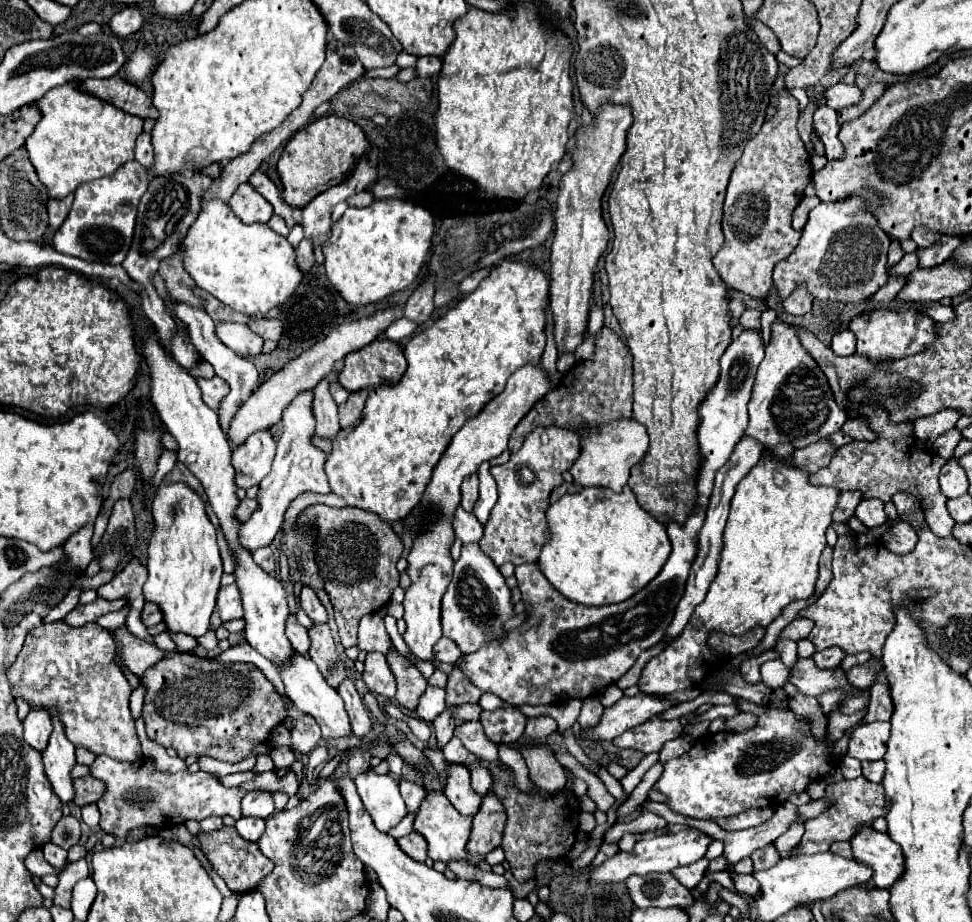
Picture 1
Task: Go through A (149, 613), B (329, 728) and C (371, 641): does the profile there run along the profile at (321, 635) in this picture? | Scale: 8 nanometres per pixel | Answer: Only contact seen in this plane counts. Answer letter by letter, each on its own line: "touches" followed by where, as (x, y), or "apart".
A: apart
B: touches (321, 674)
C: apart

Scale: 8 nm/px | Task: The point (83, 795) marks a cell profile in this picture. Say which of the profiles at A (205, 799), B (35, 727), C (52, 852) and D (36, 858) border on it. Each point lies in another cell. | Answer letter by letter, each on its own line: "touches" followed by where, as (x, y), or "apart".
A: touches (99, 782)
B: apart
C: apart
D: apart

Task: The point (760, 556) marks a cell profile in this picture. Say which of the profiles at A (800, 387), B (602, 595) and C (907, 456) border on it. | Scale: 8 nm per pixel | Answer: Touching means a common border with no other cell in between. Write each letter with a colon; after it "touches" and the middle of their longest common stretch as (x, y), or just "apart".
A: touches (781, 443)
B: apart
C: touches (822, 485)

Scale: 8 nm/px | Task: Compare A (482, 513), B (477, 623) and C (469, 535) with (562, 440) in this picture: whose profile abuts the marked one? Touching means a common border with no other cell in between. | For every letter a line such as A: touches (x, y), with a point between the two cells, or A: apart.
A: touches (497, 494)
B: touches (487, 555)
C: touches (482, 534)

